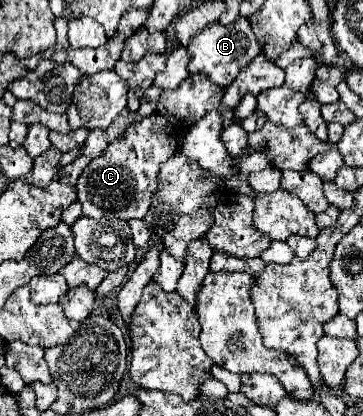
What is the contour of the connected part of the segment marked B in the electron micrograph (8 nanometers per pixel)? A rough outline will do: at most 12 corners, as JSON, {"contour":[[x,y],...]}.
{"contour":[[248,18],[206,26],[188,70],[222,88],[260,54]]}

